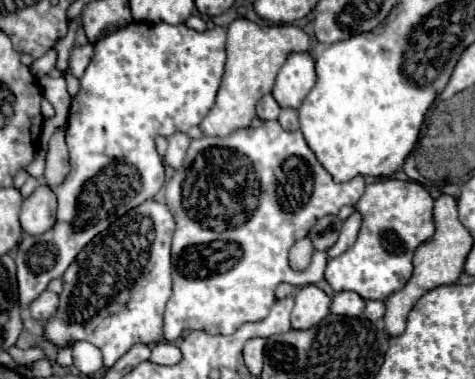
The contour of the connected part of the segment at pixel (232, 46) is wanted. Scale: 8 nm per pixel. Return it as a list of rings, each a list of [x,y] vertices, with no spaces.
[[[243,18],[231,22],[227,28],[227,64],[223,82],[219,86],[215,106],[199,124],[201,132],[205,136],[227,136],[239,128],[251,126],[251,120],[257,116],[255,104],[261,100],[261,96],[271,92],[273,80],[287,56],[291,52],[305,52],[309,46],[309,36],[291,24],[261,28],[259,24]]]

